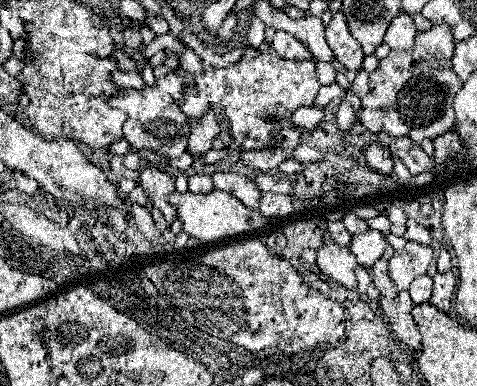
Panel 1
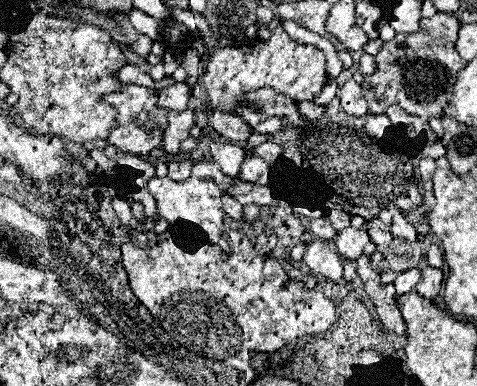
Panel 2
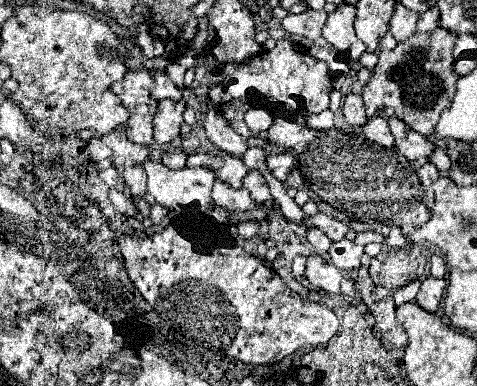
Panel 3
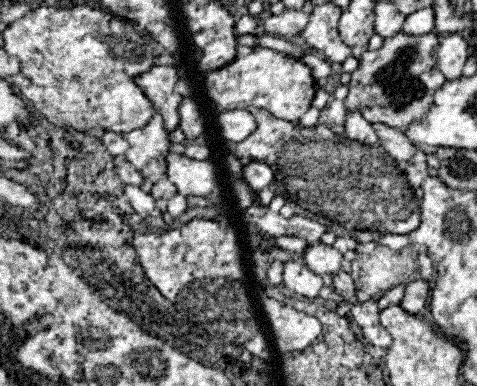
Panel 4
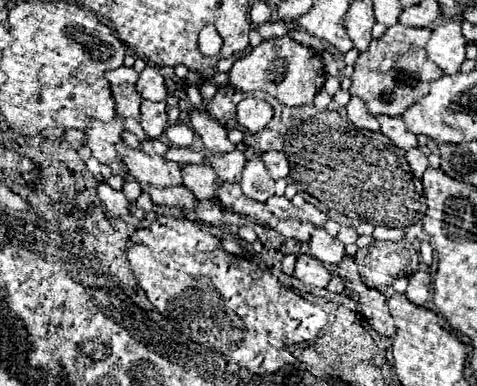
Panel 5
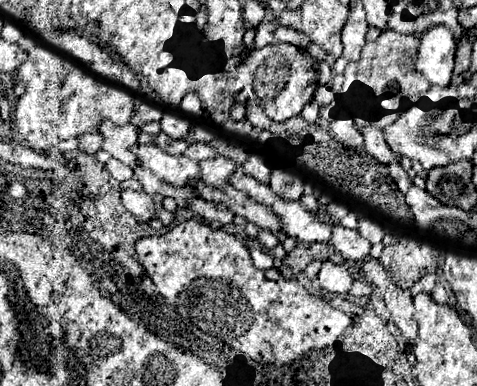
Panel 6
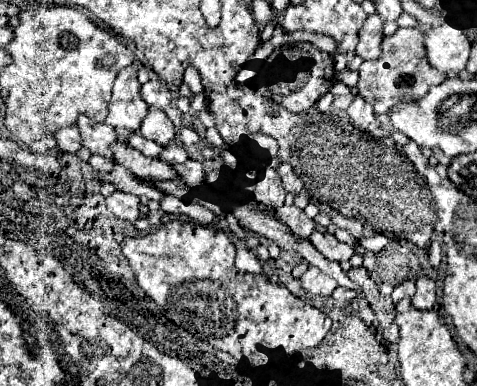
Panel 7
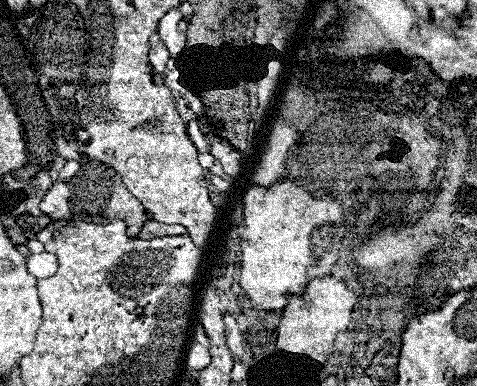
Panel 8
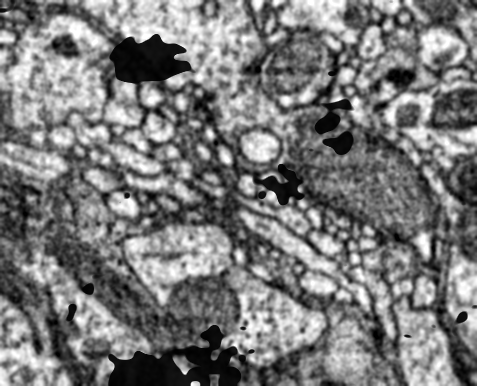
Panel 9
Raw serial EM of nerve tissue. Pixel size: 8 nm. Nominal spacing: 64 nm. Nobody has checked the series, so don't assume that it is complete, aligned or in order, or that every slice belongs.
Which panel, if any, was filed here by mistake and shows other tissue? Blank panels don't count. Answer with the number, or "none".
8

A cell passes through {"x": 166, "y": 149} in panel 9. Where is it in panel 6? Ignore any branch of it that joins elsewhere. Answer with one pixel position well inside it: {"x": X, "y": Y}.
{"x": 197, "y": 151}

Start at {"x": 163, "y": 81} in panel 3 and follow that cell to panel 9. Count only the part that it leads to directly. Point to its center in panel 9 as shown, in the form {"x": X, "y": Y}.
{"x": 151, "y": 95}

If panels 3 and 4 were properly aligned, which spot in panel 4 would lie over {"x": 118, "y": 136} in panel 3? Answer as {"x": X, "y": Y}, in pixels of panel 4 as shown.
{"x": 143, "y": 131}

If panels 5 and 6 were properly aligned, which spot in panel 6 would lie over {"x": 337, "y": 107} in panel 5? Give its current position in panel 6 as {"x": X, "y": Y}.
{"x": 326, "y": 124}

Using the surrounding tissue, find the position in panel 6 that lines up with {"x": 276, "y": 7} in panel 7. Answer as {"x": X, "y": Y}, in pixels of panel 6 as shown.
{"x": 263, "y": 3}

